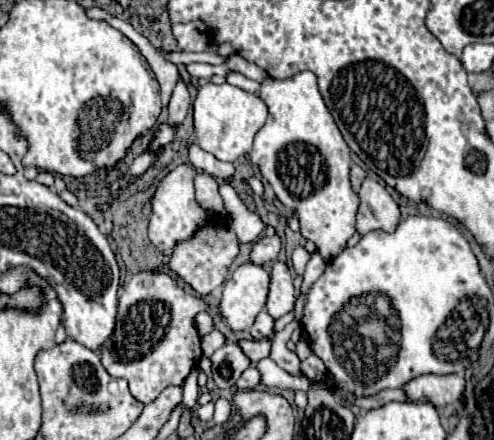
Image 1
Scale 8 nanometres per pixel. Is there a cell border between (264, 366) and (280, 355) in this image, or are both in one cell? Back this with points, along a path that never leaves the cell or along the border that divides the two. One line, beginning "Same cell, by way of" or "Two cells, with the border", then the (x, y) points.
Two cells, with the border (269, 356), (278, 367), (287, 371), (291, 376), (303, 376)

